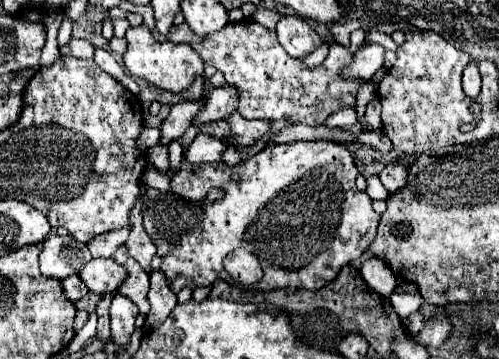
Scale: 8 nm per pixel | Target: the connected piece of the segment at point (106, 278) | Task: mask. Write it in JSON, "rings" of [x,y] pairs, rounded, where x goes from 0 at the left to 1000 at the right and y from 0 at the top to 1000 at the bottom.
{"rings":[[[196,716],[168,738],[156,760],[172,799],[188,816],[228,816],[253,777],[253,744],[232,733],[224,716]]]}

